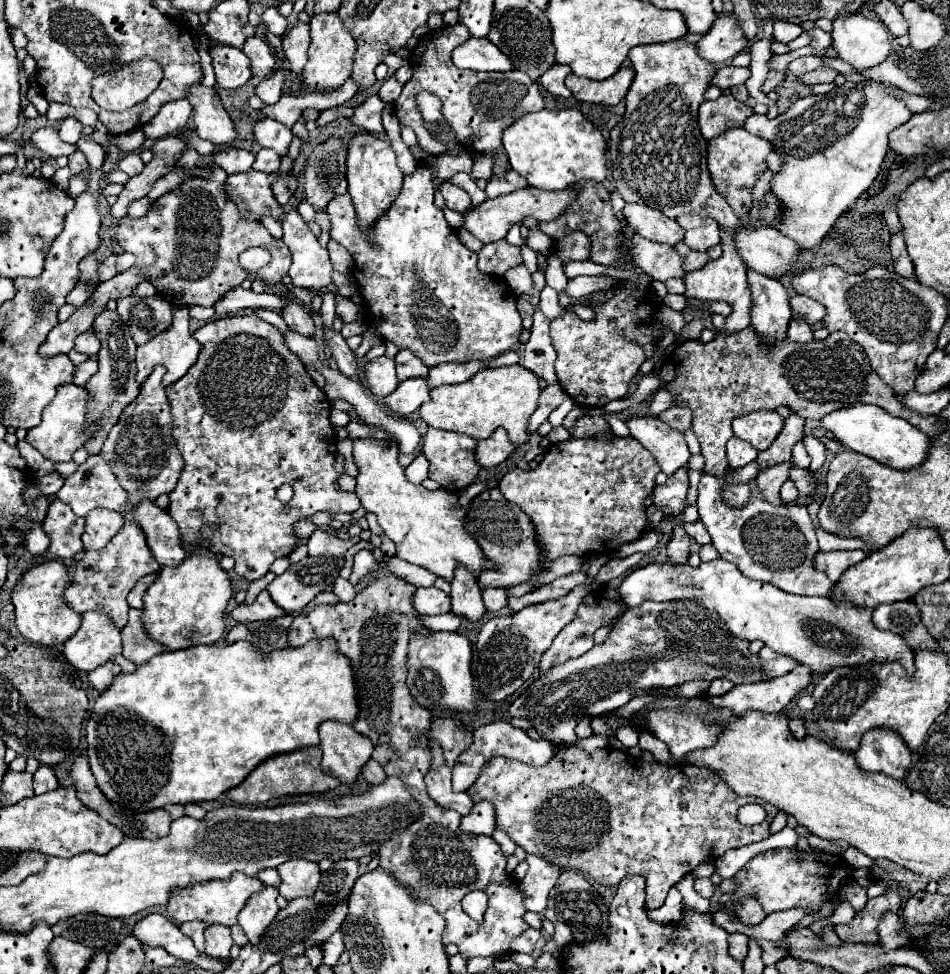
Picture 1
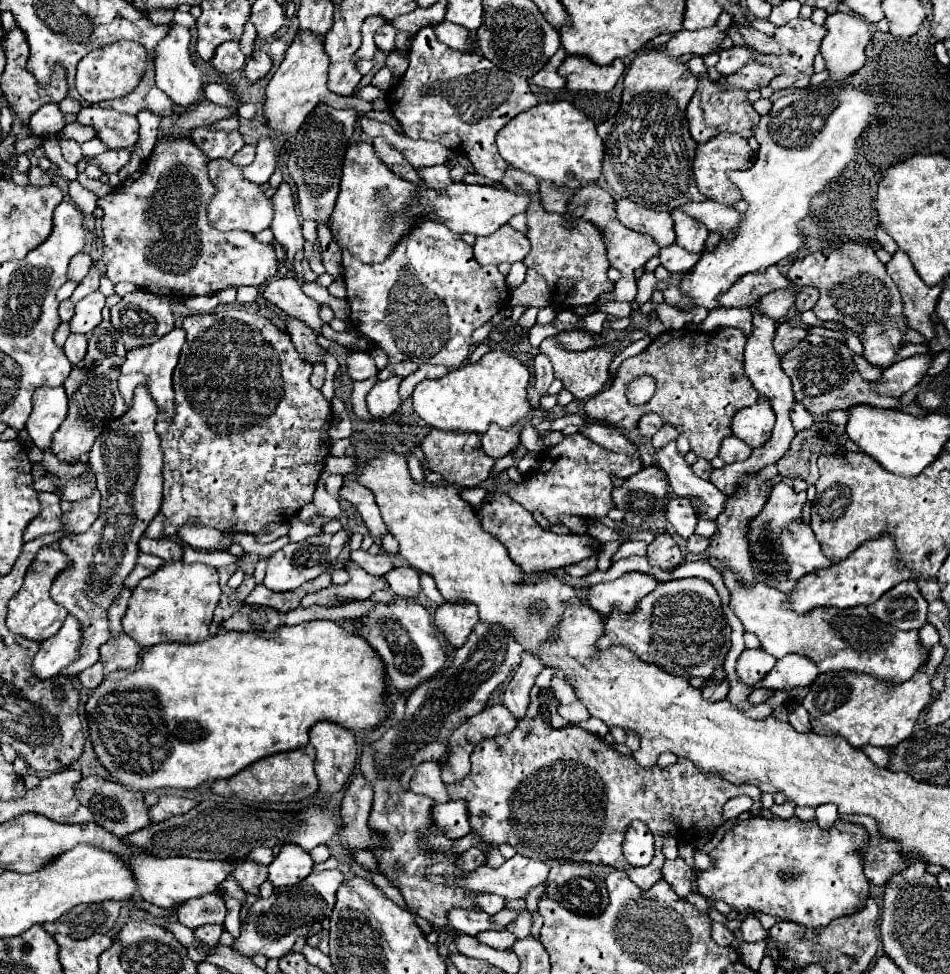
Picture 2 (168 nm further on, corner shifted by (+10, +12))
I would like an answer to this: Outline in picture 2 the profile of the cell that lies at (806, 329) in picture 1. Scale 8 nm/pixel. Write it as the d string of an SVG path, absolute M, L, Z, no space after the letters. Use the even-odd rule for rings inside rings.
M788 322L778 324L776 336L774 336L774 348L776 348L776 354L782 358L784 352L790 352L790 350L792 350L800 340L804 340L806 336L808 336L808 330L794 328L794 326L790 326Z

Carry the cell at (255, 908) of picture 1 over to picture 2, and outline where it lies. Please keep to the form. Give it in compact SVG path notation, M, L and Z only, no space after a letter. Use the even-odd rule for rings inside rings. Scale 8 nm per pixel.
M242 860L236 866L236 872L232 872L232 876L244 888L246 894L258 894L260 884L268 878L268 868L262 864L256 864L252 860Z

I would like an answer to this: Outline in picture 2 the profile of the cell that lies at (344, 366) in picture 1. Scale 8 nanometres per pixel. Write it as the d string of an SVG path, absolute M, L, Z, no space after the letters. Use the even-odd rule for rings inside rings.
M294 276L274 278L274 282L268 282L266 290L264 290L264 298L274 302L288 316L300 318L310 328L314 328L314 330L322 328L322 320L318 316L320 304L302 292L300 282Z

